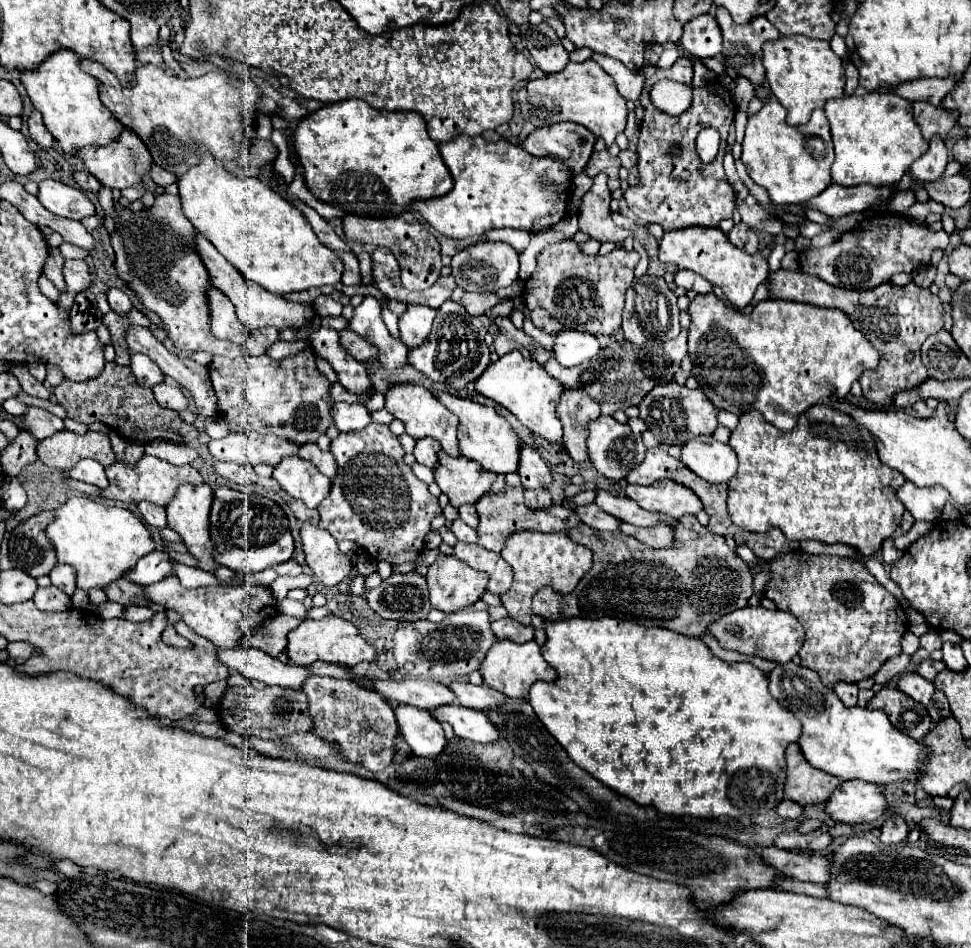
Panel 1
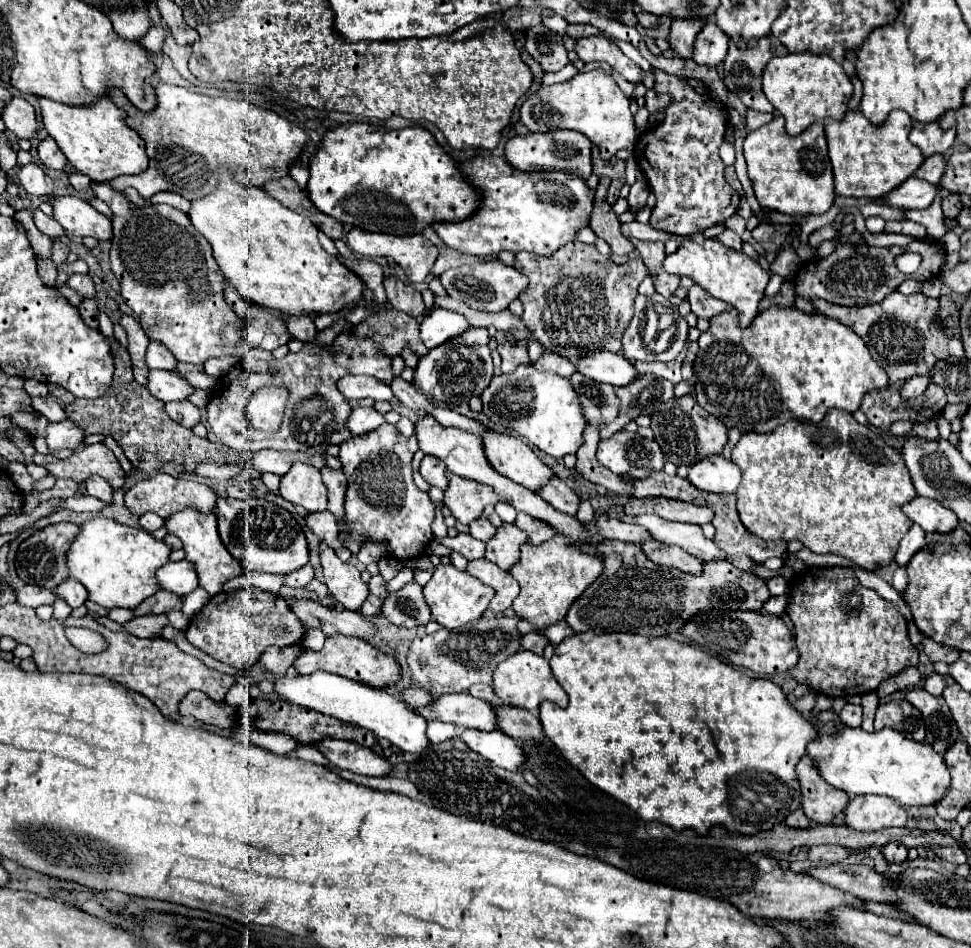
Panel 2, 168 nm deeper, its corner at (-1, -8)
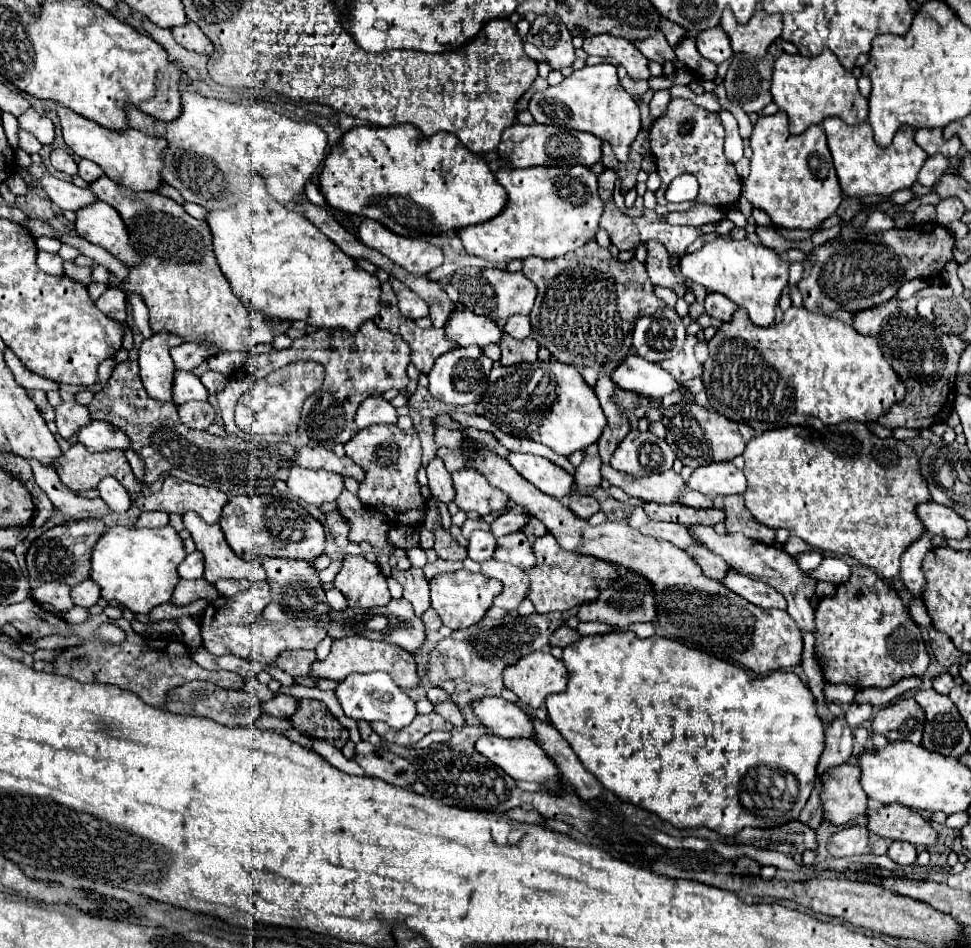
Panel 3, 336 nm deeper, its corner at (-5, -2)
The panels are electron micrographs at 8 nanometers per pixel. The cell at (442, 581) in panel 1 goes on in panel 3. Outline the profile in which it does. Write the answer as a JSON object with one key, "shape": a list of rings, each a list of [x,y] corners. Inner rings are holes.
{"shape":[[[467,570],[439,574],[429,580],[429,586],[431,586],[431,606],[441,616],[443,624],[449,626],[451,630],[461,630],[461,628],[467,628],[467,626],[479,622],[485,616],[485,612],[491,608],[493,598],[503,588],[501,582],[487,578],[483,574],[471,574]]]}

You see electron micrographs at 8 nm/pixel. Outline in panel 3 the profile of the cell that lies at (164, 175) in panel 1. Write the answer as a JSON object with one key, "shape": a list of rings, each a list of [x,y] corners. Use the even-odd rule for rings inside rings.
{"shape":[[[57,106],[57,116],[59,124],[63,130],[63,140],[65,144],[79,156],[93,160],[103,168],[103,172],[111,178],[117,180],[119,184],[131,188],[131,190],[157,190],[161,184],[159,170],[163,168],[161,162],[161,152],[167,148],[167,142],[159,136],[149,136],[137,128],[127,126],[125,130],[109,130],[105,126],[99,126],[93,120],[87,120],[73,110],[65,106]]]}

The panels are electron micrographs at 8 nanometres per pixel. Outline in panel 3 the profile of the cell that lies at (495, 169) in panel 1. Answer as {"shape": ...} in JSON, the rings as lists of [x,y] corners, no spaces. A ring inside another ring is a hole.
{"shape":[[[535,166],[533,170],[505,170],[495,172],[497,182],[507,190],[507,204],[495,218],[457,230],[465,250],[489,262],[507,264],[515,258],[539,256],[557,258],[581,248],[593,240],[599,230],[599,216],[603,202],[597,196],[597,176],[585,166],[559,168]]]}

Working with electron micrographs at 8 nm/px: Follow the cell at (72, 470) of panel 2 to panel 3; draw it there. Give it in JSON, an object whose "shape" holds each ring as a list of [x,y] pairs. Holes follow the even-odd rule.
{"shape":[[[73,444],[67,452],[63,452],[59,458],[53,460],[53,468],[59,474],[61,482],[71,490],[91,490],[91,488],[95,488],[99,484],[99,480],[103,476],[115,476],[129,494],[139,494],[141,492],[141,484],[133,476],[131,466],[129,466],[129,462],[127,462],[127,458],[125,458],[125,454],[121,450],[103,450],[103,452],[93,454],[85,446]]]}

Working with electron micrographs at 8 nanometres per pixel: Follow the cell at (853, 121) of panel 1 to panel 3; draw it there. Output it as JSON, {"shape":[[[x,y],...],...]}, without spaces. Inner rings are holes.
{"shape":[[[825,118],[823,122],[825,134],[827,134],[827,144],[833,156],[833,164],[837,170],[837,178],[841,184],[841,190],[845,196],[889,196],[897,190],[911,188],[913,182],[917,180],[917,174],[927,160],[925,150],[917,146],[913,140],[913,128],[905,126],[905,130],[899,130],[893,138],[893,142],[885,148],[877,146],[873,140],[873,130],[869,122],[861,122],[857,126],[849,126],[841,122],[839,118]]]}

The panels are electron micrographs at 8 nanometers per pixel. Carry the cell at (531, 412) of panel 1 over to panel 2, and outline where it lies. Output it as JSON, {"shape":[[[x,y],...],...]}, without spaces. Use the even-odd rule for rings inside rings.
{"shape":[[[515,370],[513,374],[499,374],[493,376],[489,388],[481,394],[483,398],[483,414],[487,416],[487,426],[497,430],[497,432],[515,432],[523,438],[527,438],[533,446],[537,446],[541,452],[553,456],[553,458],[563,458],[565,454],[575,454],[579,446],[583,444],[583,430],[587,426],[587,420],[581,412],[581,402],[577,392],[573,390],[571,382],[567,378],[561,378],[553,372],[539,372],[531,370],[531,374],[523,374],[523,370]]]}

